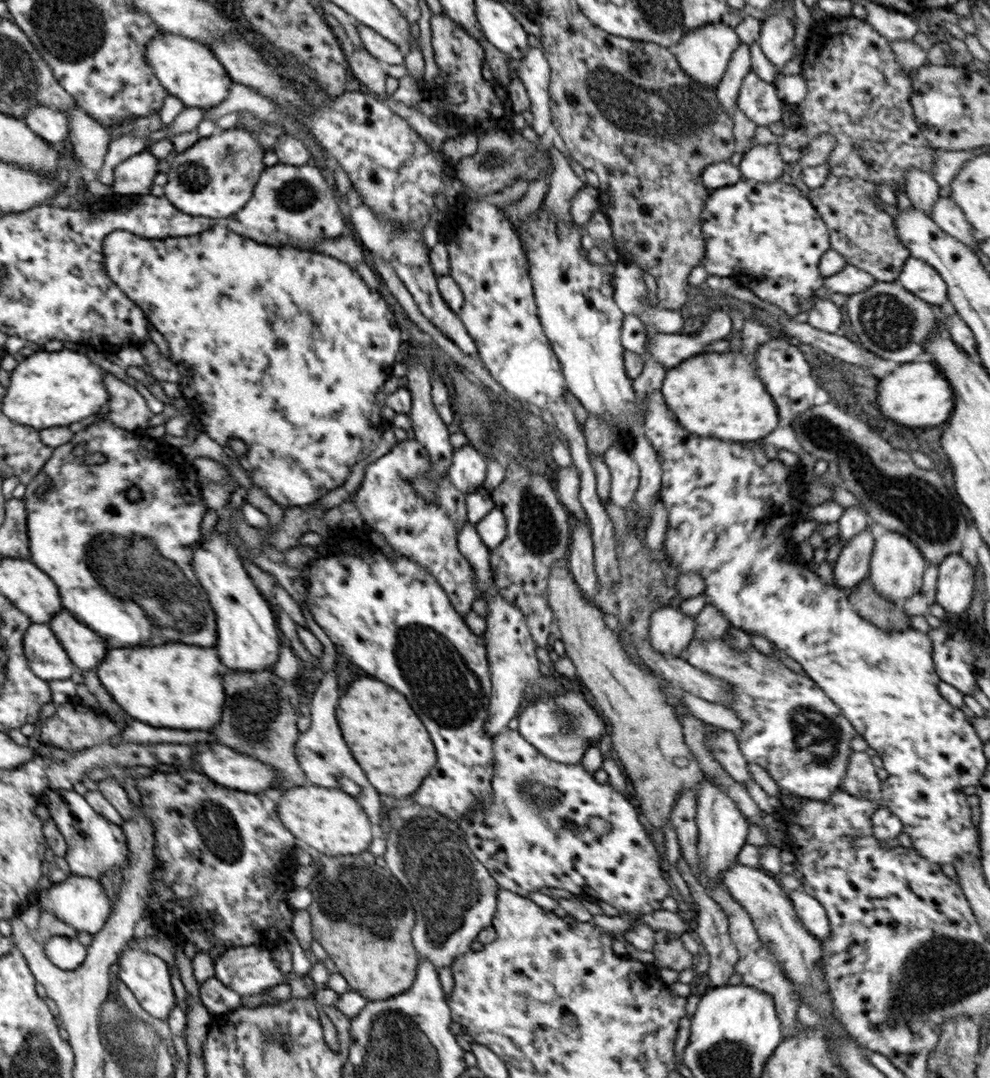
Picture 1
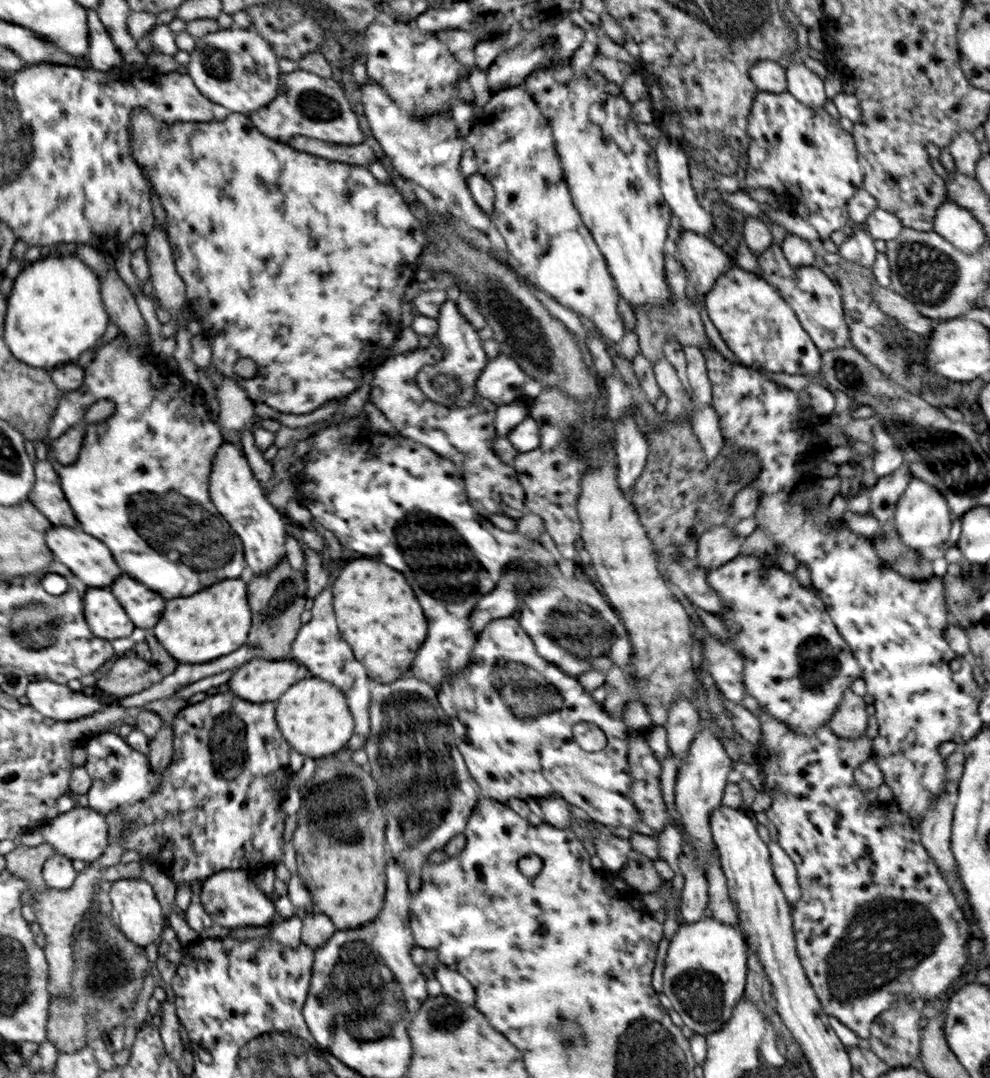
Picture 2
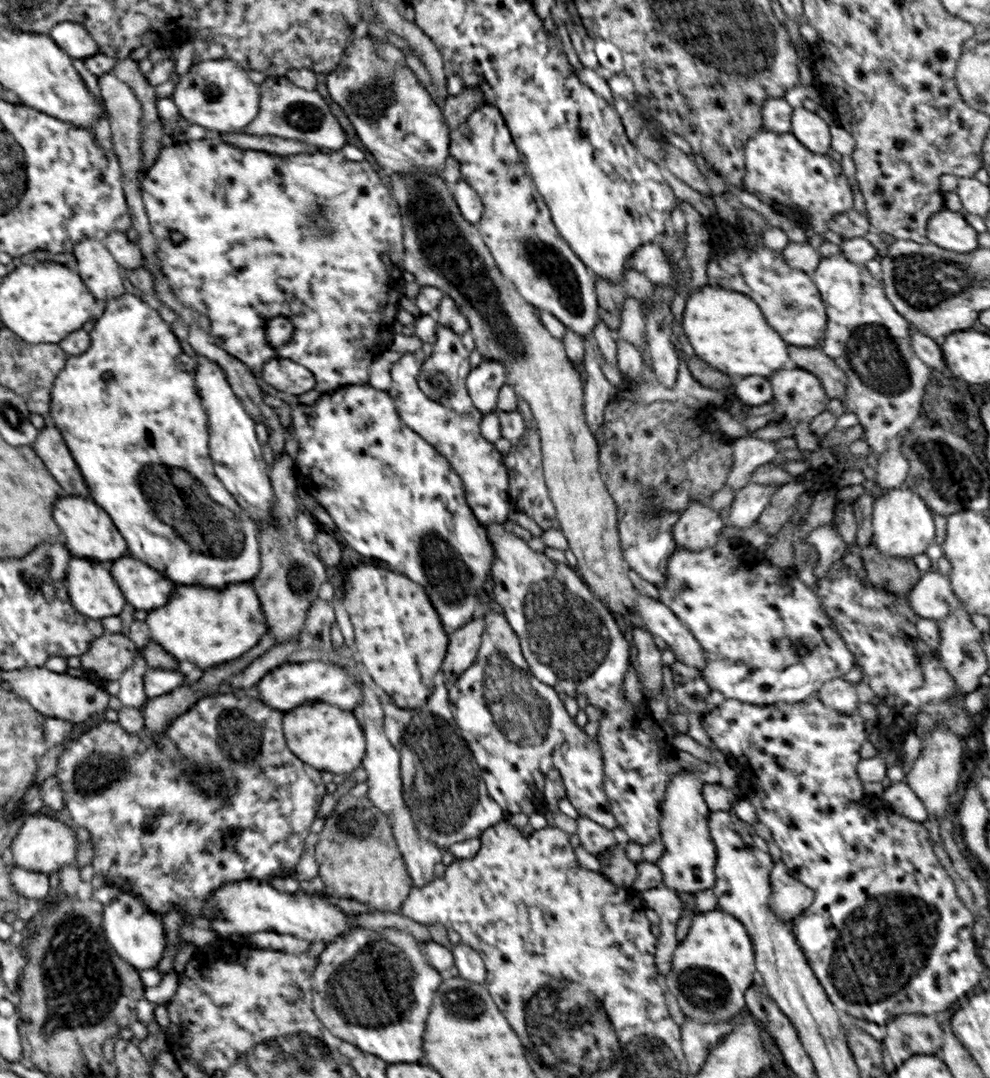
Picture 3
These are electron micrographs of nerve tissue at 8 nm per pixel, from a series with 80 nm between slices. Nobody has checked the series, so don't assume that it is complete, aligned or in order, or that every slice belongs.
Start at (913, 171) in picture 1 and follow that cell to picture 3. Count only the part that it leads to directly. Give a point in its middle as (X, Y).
(977, 197)

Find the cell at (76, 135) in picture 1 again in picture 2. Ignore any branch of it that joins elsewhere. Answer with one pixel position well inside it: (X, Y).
(113, 10)

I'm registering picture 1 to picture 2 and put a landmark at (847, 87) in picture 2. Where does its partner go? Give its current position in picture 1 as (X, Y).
(808, 162)

